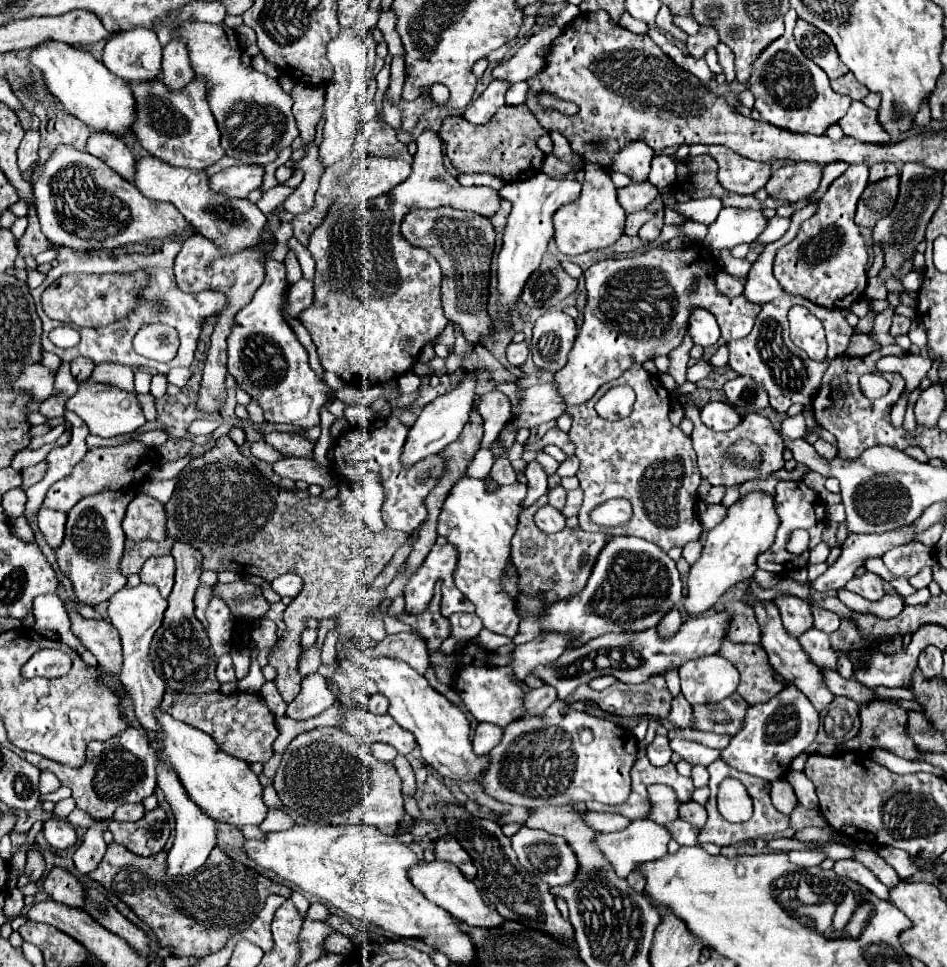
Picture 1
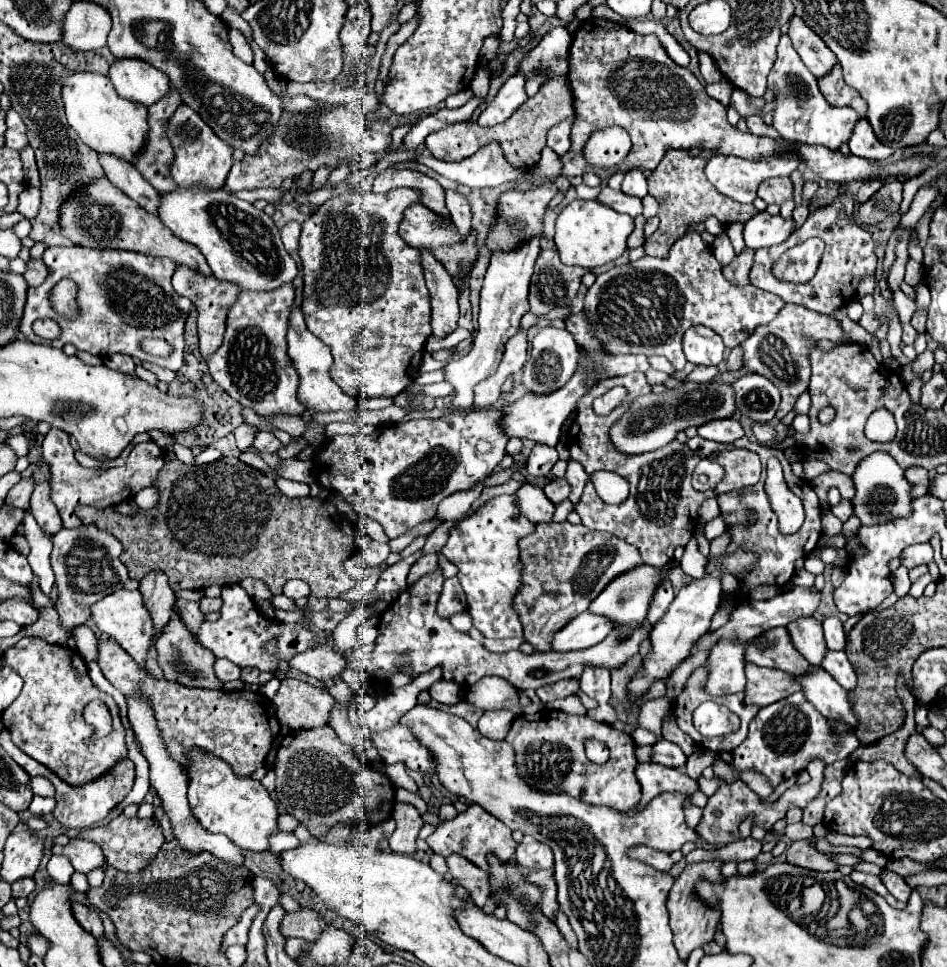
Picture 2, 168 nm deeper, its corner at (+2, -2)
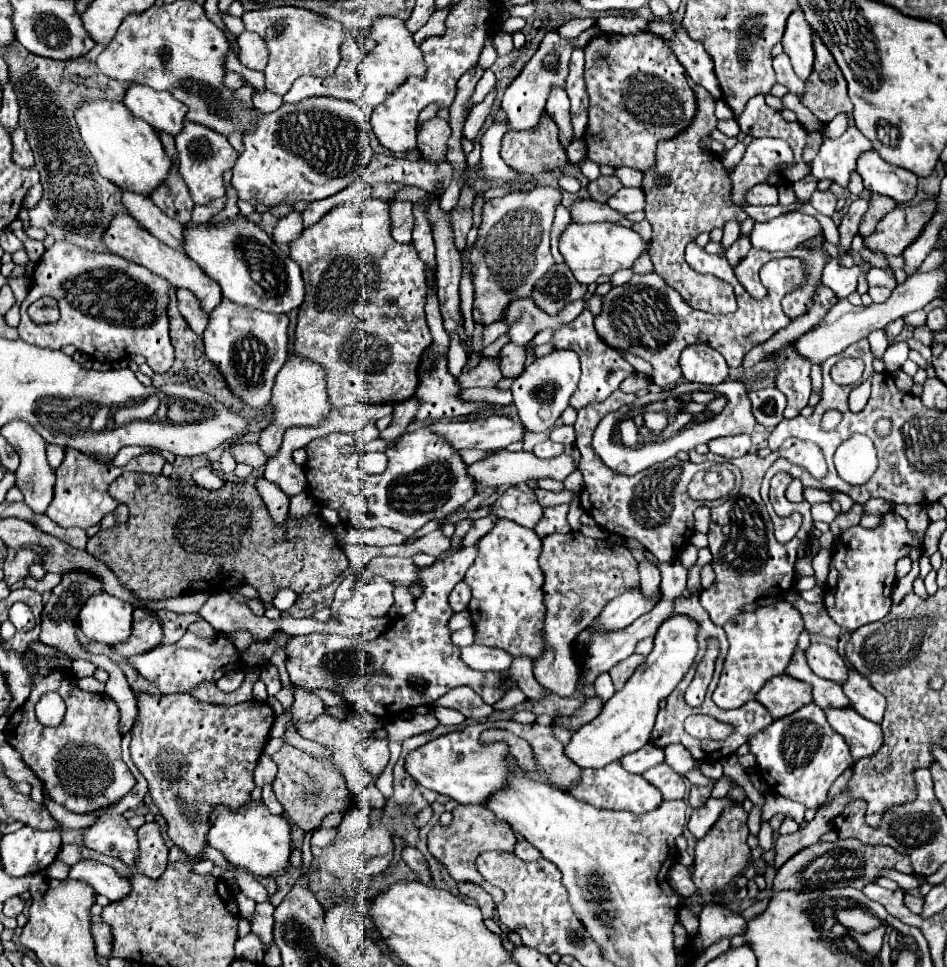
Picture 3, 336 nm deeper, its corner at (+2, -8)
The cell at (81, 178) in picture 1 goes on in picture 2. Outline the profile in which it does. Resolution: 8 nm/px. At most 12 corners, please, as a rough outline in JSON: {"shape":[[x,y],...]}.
{"shape":[[107,178],[71,194],[61,230],[77,246],[171,258],[211,276],[195,246]]}

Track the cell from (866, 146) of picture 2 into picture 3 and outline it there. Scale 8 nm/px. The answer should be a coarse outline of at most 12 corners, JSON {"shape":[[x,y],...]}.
{"shape":[[875,150],[857,158],[865,188],[909,202],[917,176],[887,164]]}

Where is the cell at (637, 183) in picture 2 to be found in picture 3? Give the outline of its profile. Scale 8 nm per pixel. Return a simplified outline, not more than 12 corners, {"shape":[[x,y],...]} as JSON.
{"shape":[[621,188],[607,204],[623,214],[645,208],[641,188]]}

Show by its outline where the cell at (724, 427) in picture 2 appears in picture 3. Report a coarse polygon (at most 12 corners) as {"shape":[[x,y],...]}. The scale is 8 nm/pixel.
{"shape":[[749,436],[715,438],[709,444],[713,454],[727,460],[749,452]]}

